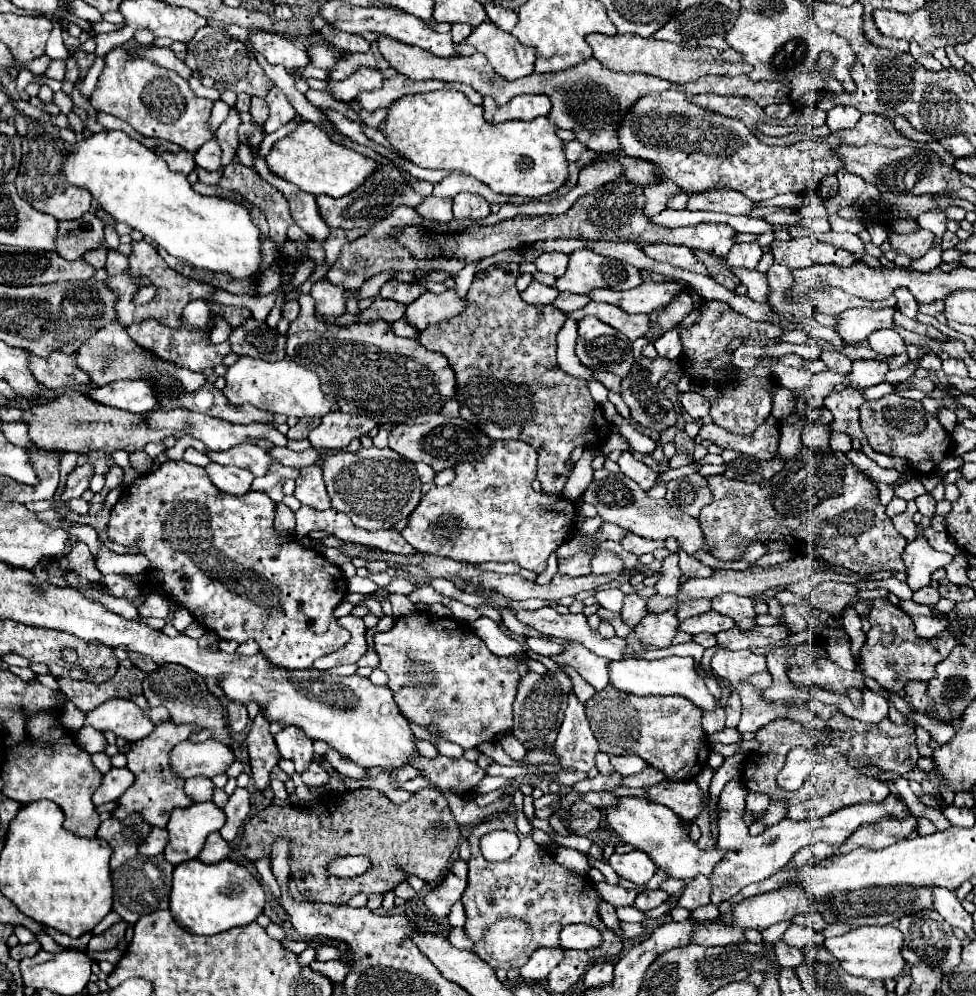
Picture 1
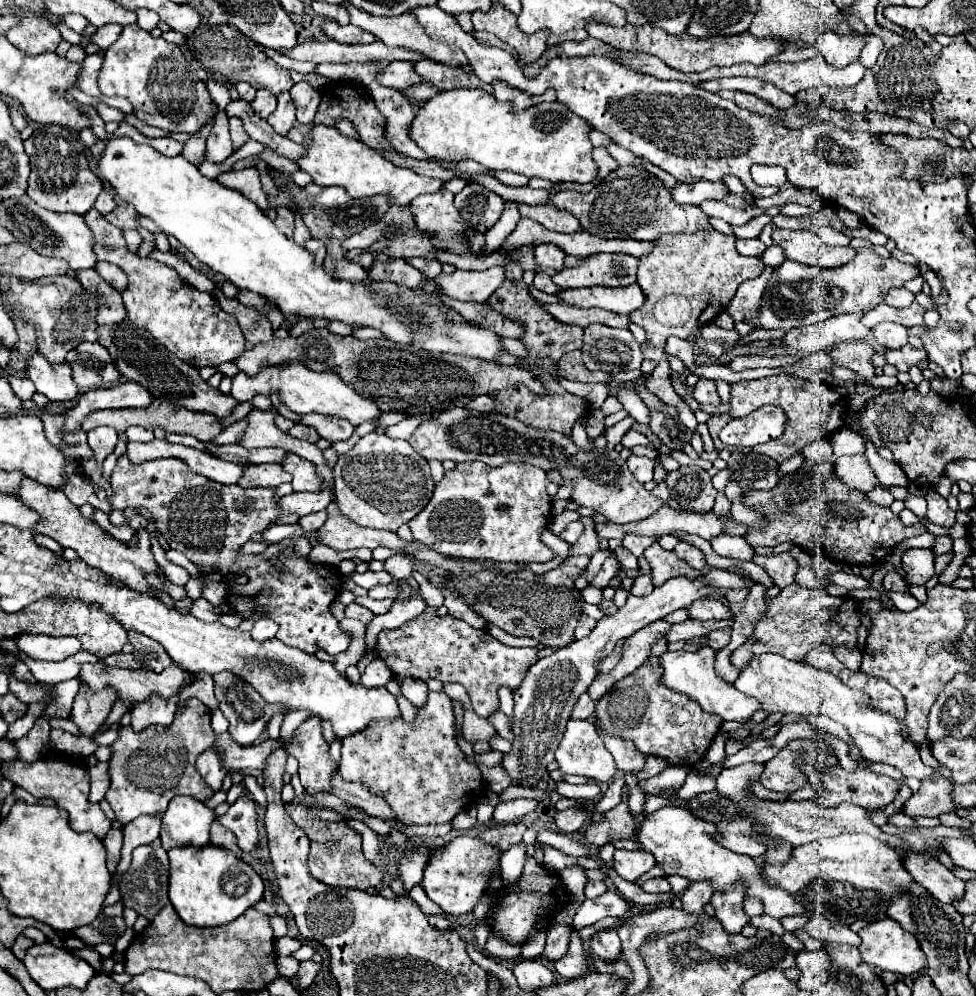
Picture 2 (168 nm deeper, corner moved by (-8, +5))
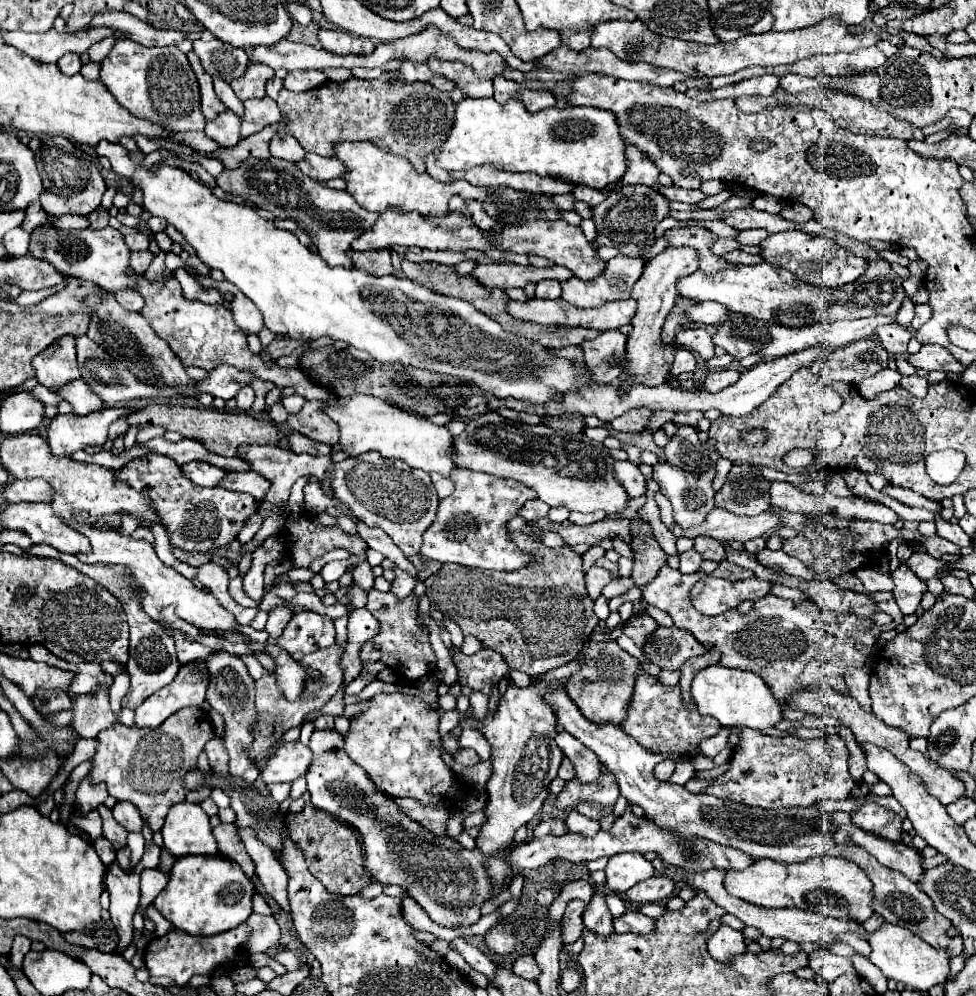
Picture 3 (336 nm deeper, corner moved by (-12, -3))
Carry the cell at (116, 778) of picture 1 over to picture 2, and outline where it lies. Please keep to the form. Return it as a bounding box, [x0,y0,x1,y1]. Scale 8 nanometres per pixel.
[90,762,110,802]

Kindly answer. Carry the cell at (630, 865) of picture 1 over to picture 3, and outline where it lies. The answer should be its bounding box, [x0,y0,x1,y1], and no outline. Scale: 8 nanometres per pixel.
[606,854,654,894]

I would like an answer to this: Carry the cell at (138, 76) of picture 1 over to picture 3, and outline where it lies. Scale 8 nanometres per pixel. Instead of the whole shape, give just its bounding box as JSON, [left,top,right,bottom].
[100,38,206,132]

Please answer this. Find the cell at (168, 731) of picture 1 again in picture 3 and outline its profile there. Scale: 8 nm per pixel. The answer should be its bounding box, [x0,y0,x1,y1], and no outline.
[90,708,214,832]

